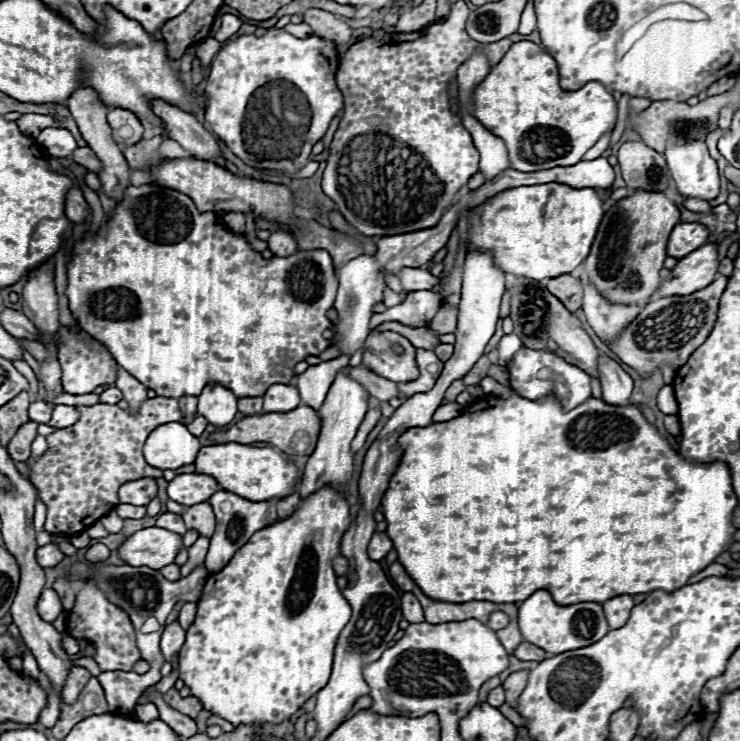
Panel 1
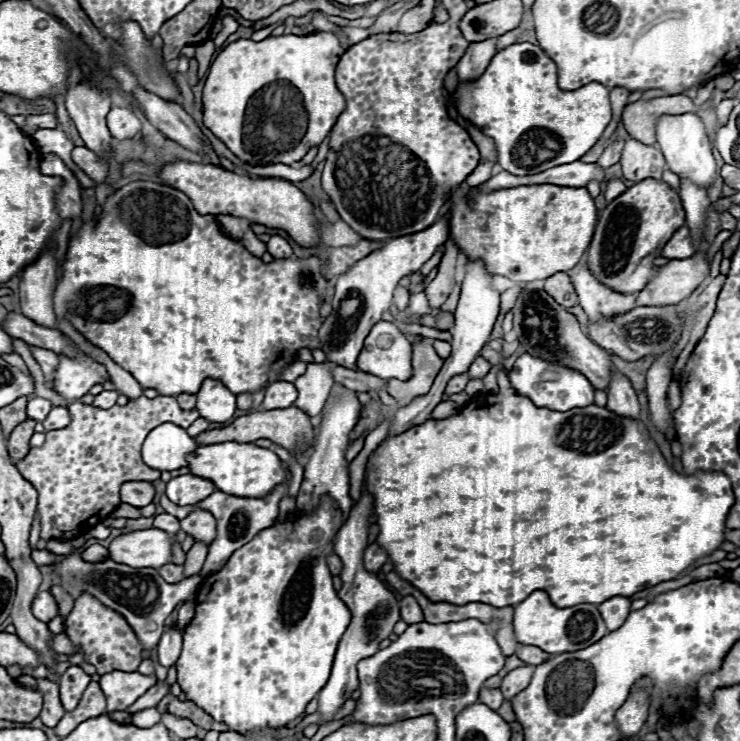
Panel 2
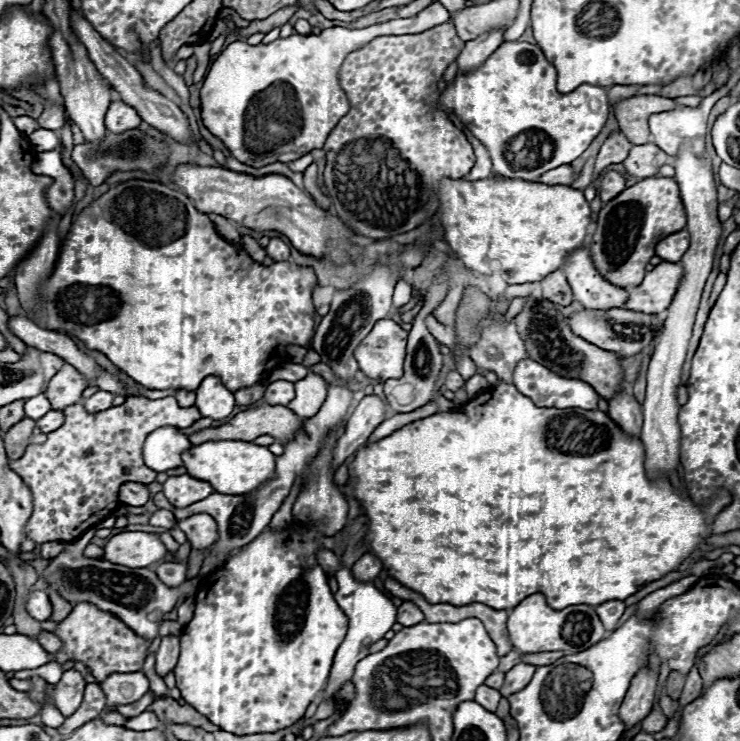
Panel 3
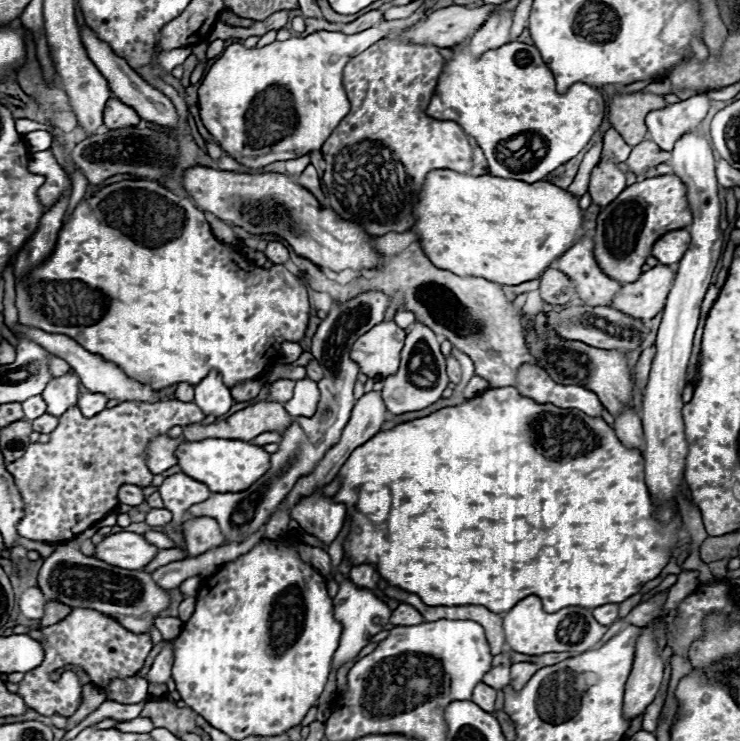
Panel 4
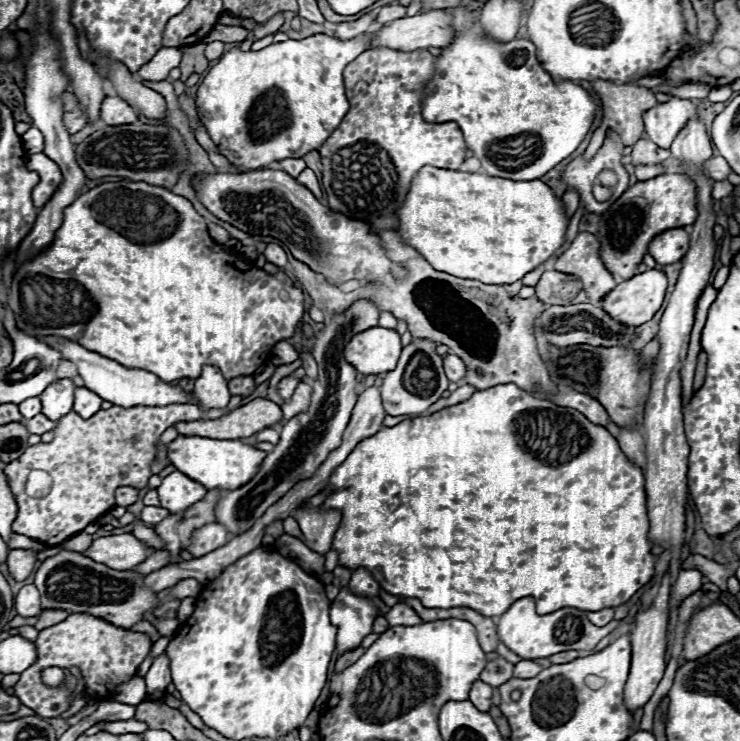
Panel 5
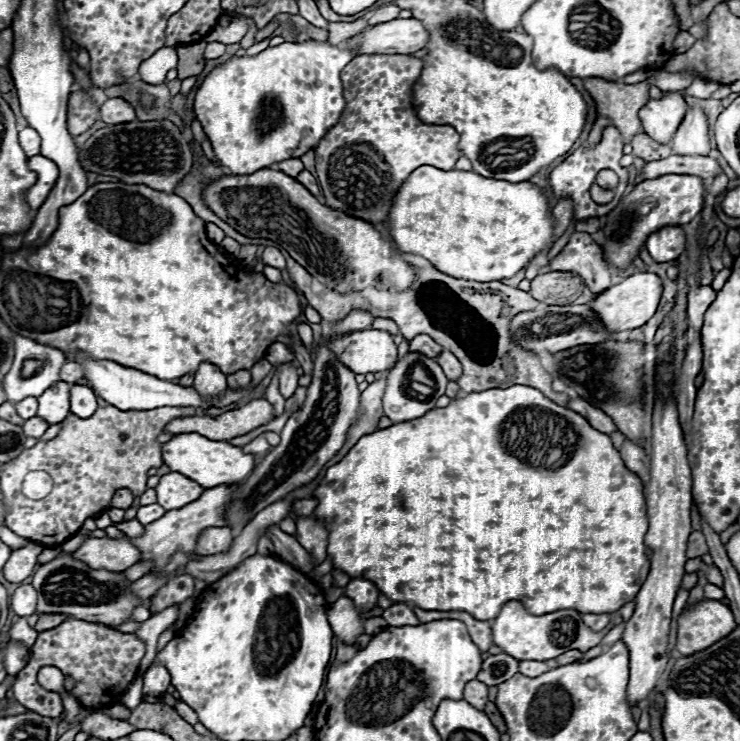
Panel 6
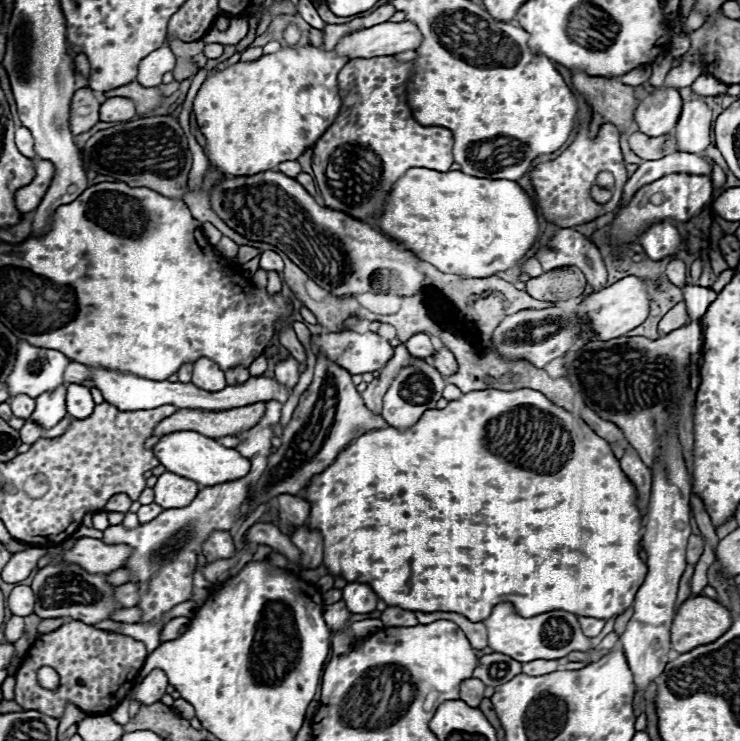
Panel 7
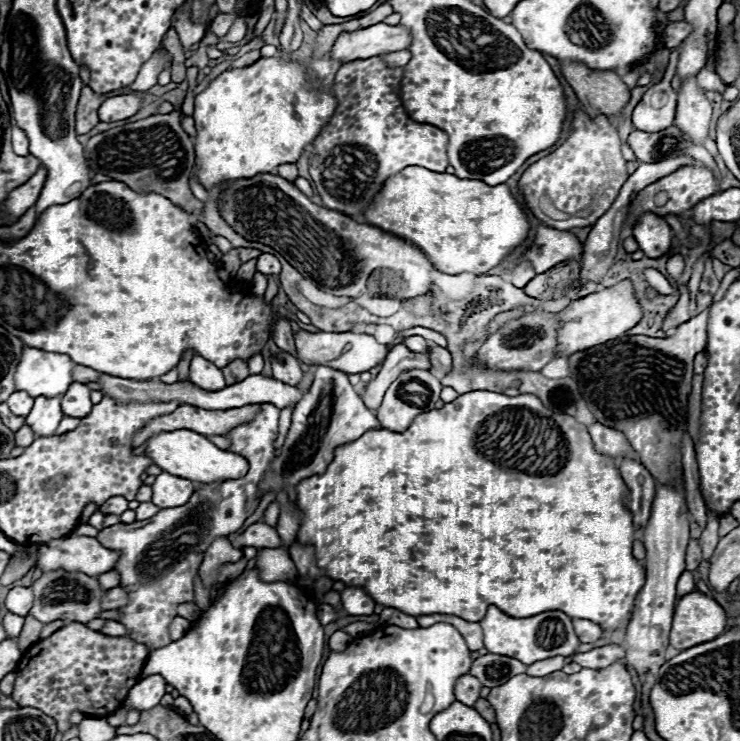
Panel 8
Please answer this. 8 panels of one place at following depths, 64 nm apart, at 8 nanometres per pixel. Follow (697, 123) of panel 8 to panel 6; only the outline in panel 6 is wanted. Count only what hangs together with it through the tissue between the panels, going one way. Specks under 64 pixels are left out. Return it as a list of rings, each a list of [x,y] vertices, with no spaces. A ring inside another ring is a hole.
[[[692,106],[674,134],[672,152],[678,156],[708,156],[710,150],[708,118],[698,106]]]

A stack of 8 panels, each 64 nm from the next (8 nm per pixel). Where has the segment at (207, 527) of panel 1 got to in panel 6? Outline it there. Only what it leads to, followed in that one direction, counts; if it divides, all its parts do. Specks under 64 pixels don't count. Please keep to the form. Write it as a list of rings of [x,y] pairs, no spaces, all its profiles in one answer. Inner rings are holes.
[[[206,528],[206,532],[202,532],[202,536],[198,536],[194,554],[198,556],[210,556],[210,554],[218,554],[228,550],[232,544],[232,534],[230,528]]]

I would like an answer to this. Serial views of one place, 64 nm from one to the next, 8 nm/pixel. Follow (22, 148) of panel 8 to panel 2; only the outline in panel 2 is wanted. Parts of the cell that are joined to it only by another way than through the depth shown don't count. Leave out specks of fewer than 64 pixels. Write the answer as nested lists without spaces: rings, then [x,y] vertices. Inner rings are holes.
[[[44,128],[32,134],[32,140],[38,144],[38,148],[46,154],[56,154],[62,158],[65,165],[74,173],[81,186],[94,188],[96,183],[80,170],[71,159],[71,152],[74,150],[72,140],[58,128]]]

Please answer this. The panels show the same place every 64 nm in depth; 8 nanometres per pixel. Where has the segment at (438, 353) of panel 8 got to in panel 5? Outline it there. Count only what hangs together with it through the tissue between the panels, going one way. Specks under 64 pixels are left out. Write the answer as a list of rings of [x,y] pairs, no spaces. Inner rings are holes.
[[[446,354],[444,356],[444,370],[446,370],[446,376],[448,376],[450,382],[458,382],[466,374],[464,362],[454,354]]]

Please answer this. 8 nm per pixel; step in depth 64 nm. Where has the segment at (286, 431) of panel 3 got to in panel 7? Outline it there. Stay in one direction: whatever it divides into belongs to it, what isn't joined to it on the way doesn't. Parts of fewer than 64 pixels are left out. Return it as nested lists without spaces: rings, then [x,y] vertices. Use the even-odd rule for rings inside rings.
[[[256,402],[222,412],[182,408],[172,416],[168,416],[166,420],[162,420],[154,428],[154,436],[164,436],[182,430],[194,430],[214,440],[224,436],[236,436],[246,428],[254,428],[254,424],[258,424],[258,420],[262,418],[262,412],[266,412],[266,402]]]

